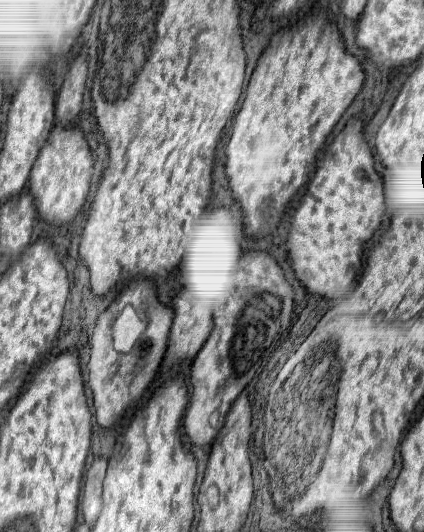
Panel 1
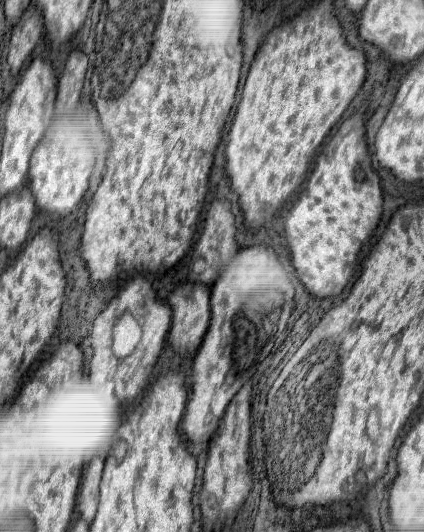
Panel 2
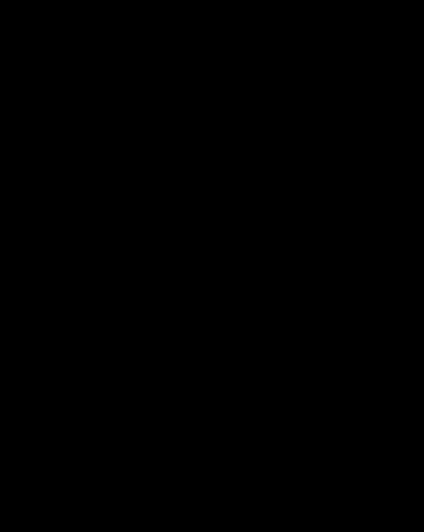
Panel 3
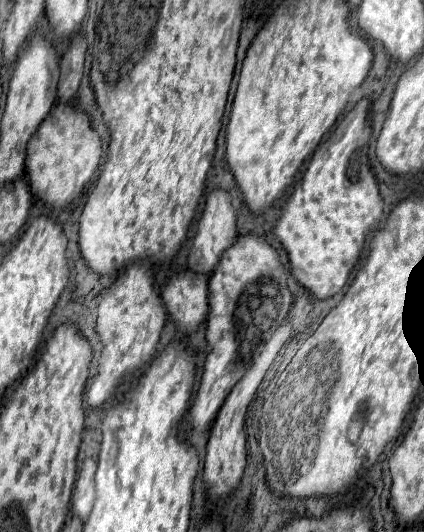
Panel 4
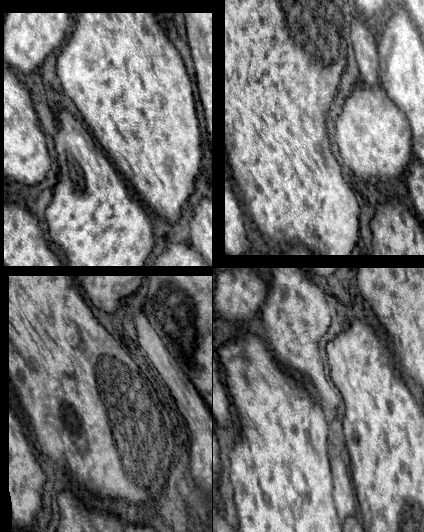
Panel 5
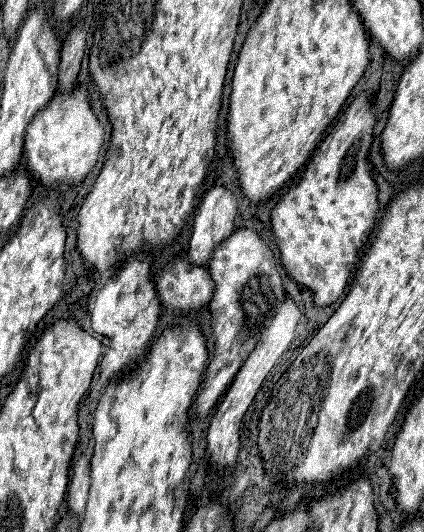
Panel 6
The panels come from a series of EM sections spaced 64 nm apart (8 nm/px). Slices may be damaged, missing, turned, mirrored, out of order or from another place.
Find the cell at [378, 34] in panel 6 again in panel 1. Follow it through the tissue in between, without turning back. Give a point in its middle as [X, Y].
[397, 27]

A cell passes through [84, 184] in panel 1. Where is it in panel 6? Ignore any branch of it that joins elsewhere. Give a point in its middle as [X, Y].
[63, 145]

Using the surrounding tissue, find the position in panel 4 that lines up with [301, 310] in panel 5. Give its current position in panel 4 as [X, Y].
[123, 309]

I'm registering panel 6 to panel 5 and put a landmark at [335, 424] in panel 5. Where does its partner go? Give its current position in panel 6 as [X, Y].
[89, 423]

